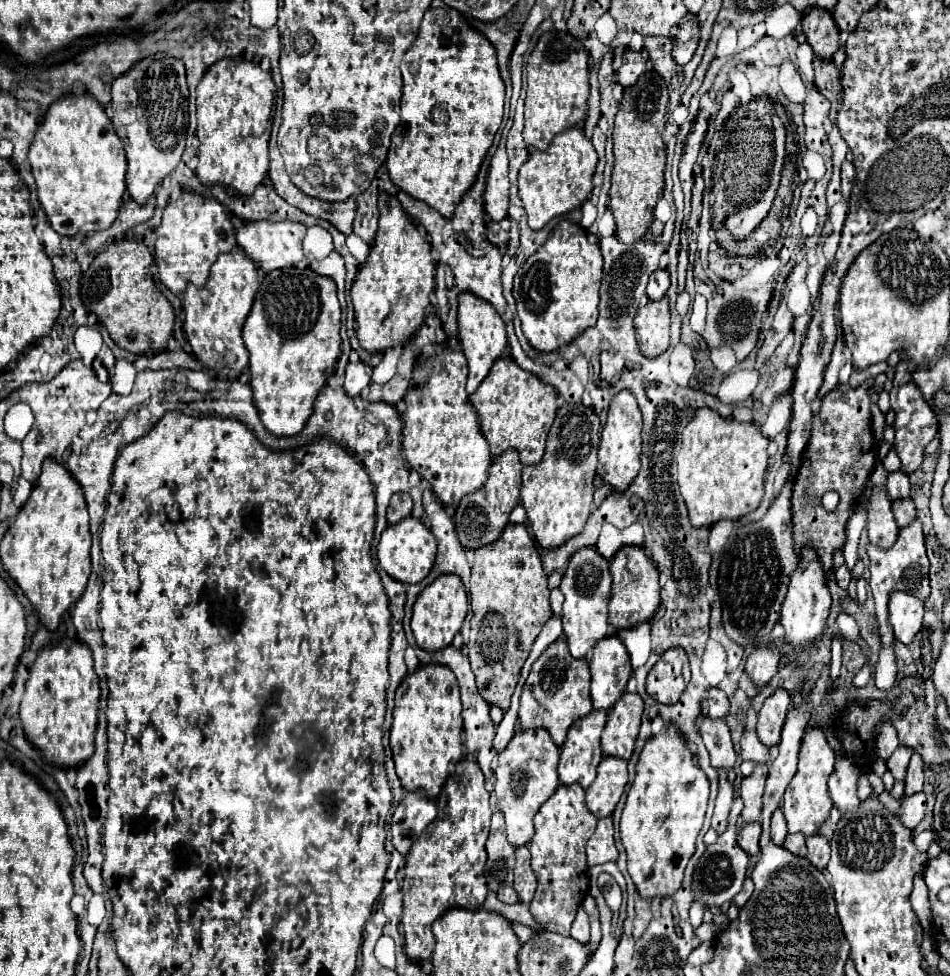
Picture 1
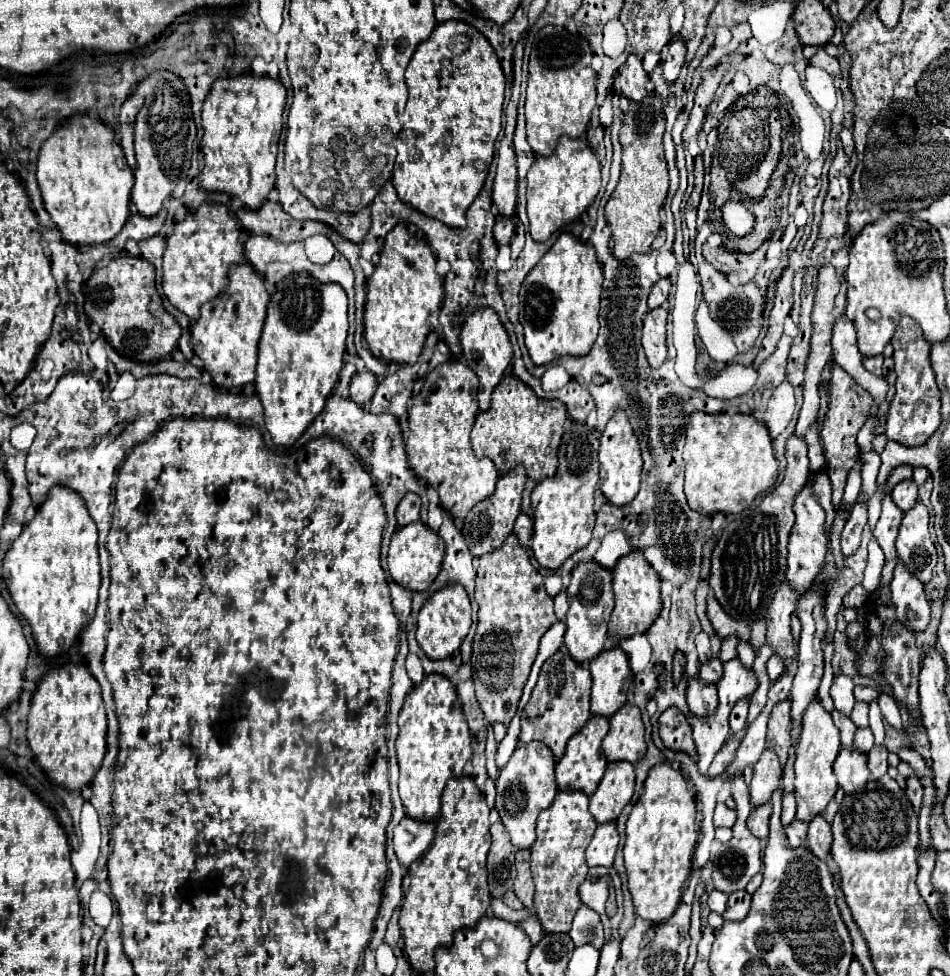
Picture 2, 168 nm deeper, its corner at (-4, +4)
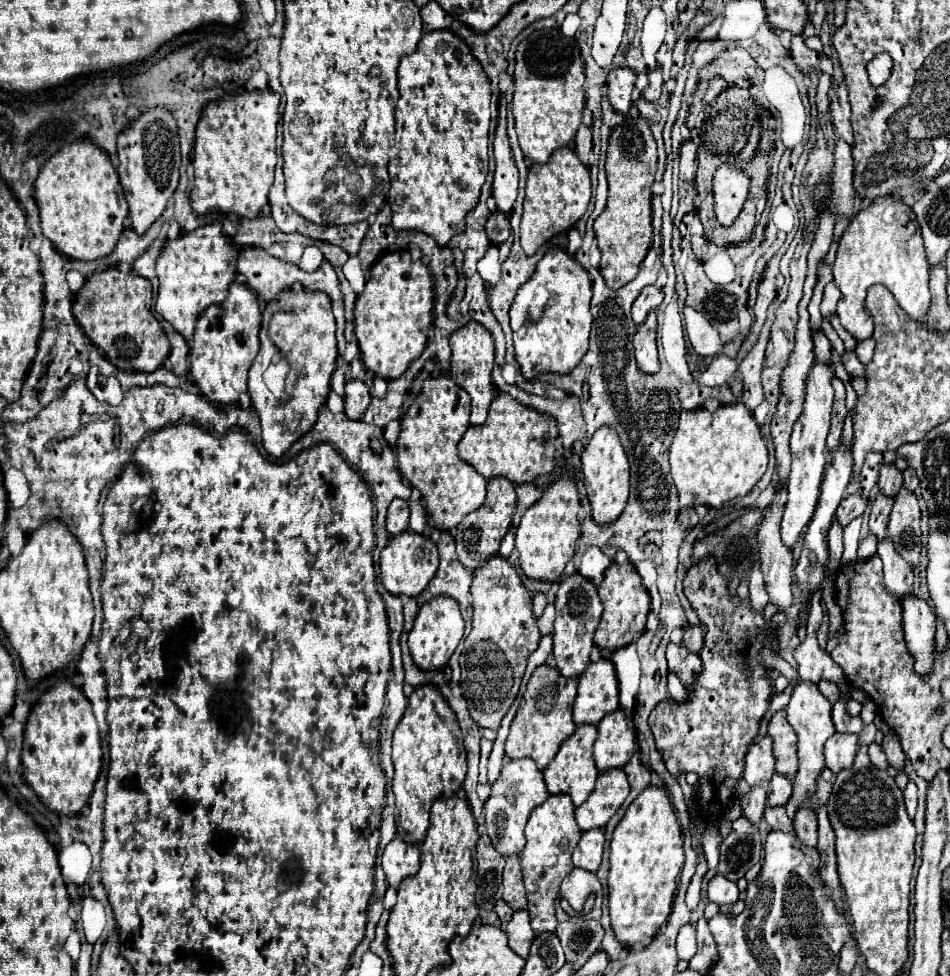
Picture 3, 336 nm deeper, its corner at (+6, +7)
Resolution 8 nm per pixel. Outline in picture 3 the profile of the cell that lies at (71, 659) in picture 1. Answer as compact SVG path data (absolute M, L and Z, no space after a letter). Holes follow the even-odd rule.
M62 679L36 701L26 719L22 747L24 779L46 807L62 815L78 815L90 799L100 765L102 749L92 703L78 687Z

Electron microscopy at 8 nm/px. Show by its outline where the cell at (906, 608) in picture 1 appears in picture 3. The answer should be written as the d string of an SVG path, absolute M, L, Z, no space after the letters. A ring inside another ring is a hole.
M884 539L878 543L878 555L884 563L884 587L896 599L904 599L912 593L912 567L894 551L892 541Z

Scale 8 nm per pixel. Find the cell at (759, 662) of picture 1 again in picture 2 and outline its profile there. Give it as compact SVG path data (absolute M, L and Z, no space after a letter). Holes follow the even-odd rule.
M782 580L766 612L768 618L766 640L774 648L774 654L778 654L780 658L792 658L796 652L796 642L790 634L790 618L796 612L796 602L798 602L796 588L792 588L788 580Z

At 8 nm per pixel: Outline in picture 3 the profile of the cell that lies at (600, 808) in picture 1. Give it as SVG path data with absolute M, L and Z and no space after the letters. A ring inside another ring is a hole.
M624 769L602 771L596 779L596 787L590 797L576 809L576 821L582 831L604 827L618 811L628 795L628 779Z

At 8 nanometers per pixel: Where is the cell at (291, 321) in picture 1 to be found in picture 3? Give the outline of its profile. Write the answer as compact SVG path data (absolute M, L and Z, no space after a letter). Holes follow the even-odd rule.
M284 289L276 301L266 305L262 319L264 321L260 329L260 353L250 367L248 395L262 423L264 449L270 455L280 457L284 451L290 449L296 439L310 431L310 427L316 423L318 409L328 397L330 375L338 357L336 323L330 297L324 291L310 293L306 289ZM276 353L286 357L286 361L290 363L290 373L286 377L282 397L274 397L262 381L262 373L268 369Z

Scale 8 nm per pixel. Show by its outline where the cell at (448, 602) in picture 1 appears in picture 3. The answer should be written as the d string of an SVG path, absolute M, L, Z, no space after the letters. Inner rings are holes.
M442 595L442 599L430 599L426 607L420 607L408 637L408 647L414 663L424 671L444 669L450 655L458 647L462 635L464 635L464 617L458 603L454 603L454 599L446 599L446 595Z

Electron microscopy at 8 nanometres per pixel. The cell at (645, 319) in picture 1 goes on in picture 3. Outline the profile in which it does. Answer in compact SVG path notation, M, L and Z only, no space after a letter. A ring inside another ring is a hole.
M650 311L646 321L636 327L634 333L636 363L644 373L656 373L660 369L656 353L656 313Z

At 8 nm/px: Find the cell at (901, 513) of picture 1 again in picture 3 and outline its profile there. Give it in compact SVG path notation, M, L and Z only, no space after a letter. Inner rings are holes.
M884 465L880 469L880 481L878 481L878 487L884 495L888 497L894 497L898 495L898 491L902 489L902 471L898 471L894 465Z

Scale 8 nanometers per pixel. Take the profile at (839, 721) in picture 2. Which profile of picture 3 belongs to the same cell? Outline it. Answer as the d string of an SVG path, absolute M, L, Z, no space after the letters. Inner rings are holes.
M822 680L818 684L818 689L832 704L834 704L840 697L840 692L835 683L828 680Z

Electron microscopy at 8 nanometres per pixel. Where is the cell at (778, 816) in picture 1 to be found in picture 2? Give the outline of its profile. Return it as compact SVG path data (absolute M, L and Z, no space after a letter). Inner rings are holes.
M790 792L790 794L784 794L784 800L782 800L782 824L788 826L794 820L794 814L796 814L796 798Z

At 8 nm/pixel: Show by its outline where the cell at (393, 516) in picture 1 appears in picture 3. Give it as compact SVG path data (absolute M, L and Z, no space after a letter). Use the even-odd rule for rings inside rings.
M394 499L388 507L388 517L386 517L386 529L390 535L398 535L402 531L408 531L408 503L404 499Z

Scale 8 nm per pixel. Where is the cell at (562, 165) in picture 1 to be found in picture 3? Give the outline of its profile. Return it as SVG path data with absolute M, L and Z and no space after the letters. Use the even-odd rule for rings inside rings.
M572 147L556 149L550 155L550 161L544 165L534 163L528 171L524 215L520 223L520 243L524 253L534 255L534 251L544 241L554 237L556 233L572 229L576 221L584 215L588 201L590 201L590 171L578 159L578 155L574 155Z

